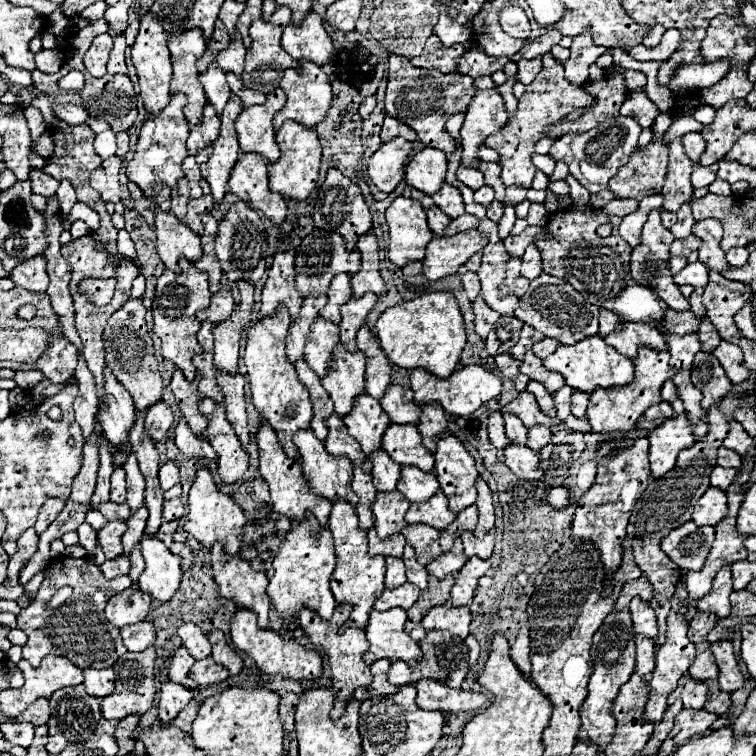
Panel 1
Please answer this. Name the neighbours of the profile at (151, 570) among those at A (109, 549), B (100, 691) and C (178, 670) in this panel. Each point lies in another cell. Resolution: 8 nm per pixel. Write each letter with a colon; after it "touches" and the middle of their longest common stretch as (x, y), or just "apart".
A: apart
B: apart
C: apart

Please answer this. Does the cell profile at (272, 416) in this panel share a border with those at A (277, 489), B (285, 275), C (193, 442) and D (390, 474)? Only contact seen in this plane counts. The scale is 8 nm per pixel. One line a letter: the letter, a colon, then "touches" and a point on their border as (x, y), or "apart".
A: touches (279, 442)
B: touches (276, 311)
C: apart
D: apart

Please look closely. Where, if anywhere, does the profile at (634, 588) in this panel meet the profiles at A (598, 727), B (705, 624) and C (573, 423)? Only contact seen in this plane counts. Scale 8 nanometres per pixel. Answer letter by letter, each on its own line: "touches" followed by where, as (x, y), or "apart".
A: touches (621, 608)
B: apart
C: apart

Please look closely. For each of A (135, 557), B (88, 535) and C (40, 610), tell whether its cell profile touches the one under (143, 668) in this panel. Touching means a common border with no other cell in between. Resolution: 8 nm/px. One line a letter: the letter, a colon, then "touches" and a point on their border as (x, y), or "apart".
A: apart
B: apart
C: touches (118, 657)

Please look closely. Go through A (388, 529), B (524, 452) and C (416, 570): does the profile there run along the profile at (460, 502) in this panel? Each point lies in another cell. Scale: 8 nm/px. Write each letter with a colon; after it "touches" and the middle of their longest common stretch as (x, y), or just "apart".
A: apart
B: apart
C: apart

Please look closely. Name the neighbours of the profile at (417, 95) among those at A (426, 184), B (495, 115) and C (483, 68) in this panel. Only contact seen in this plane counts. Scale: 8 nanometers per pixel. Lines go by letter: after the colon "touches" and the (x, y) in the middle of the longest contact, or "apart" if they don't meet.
A: touches (437, 149)
B: touches (470, 101)
C: touches (464, 74)

